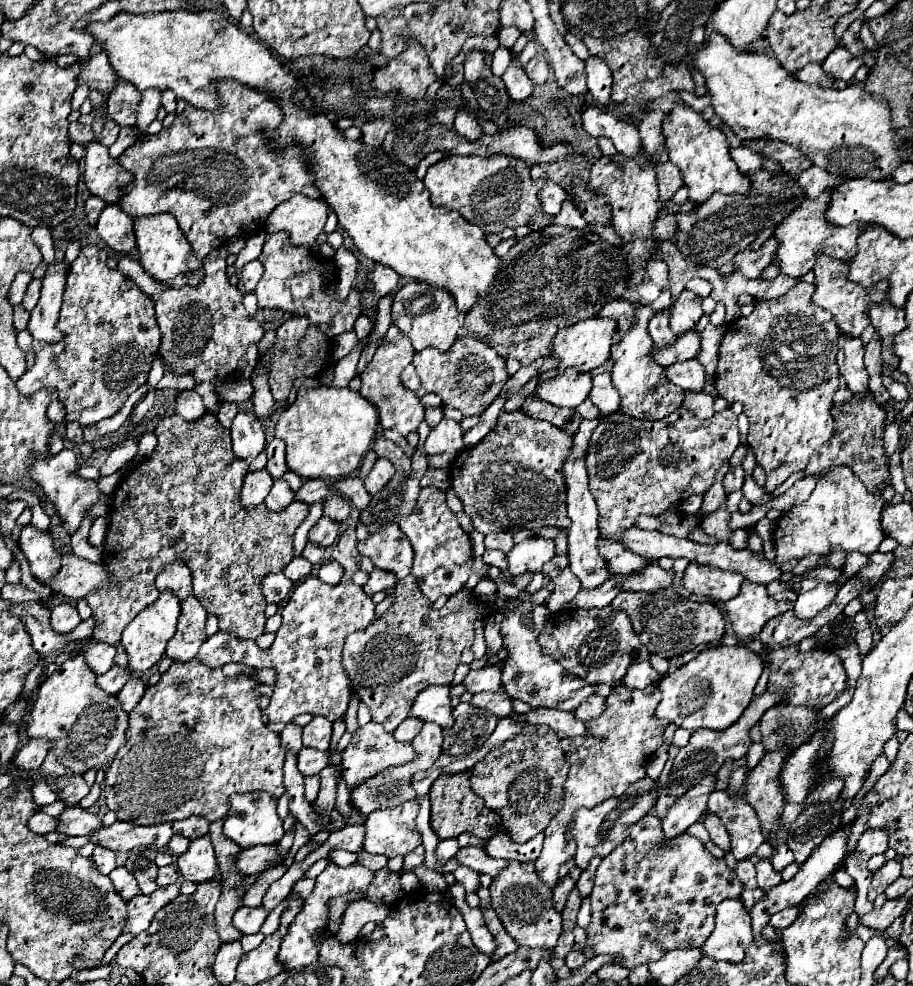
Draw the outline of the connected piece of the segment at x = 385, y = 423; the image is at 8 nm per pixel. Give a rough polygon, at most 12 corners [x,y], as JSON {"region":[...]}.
{"region":[[391,325],[359,375],[381,427],[407,437],[423,405],[399,379],[413,361],[409,337]]}

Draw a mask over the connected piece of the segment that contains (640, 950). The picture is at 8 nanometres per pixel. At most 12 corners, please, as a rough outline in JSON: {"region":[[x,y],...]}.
{"region":[[637,821],[601,861],[587,945],[627,969],[701,945],[737,873]]}

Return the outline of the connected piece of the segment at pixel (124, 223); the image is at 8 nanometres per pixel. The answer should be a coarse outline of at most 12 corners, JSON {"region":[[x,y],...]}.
{"region":[[115,205],[97,219],[97,235],[117,253],[135,249],[133,219]]}

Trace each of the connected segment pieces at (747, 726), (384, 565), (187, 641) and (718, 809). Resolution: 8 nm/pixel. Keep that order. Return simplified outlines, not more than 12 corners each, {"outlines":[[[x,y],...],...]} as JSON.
{"outlines":[[[781,691],[753,697],[723,733],[693,731],[673,759],[669,793],[681,797],[725,759],[741,759],[761,713]],[[399,525],[358,541],[375,567],[411,573],[415,555]],[[197,597],[181,601],[177,633],[165,655],[189,661],[207,639],[207,611]],[[726,791],[709,795],[707,809],[731,835],[737,861],[763,843],[757,815]]]}

